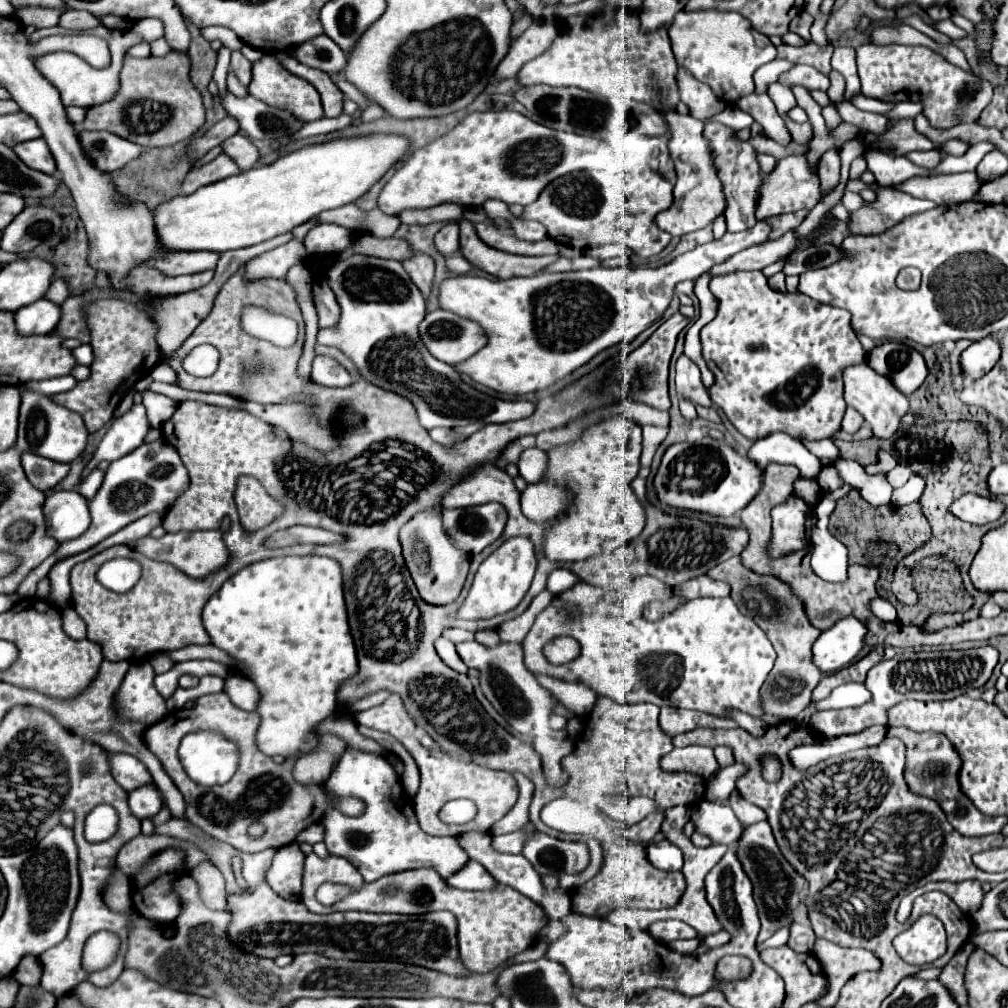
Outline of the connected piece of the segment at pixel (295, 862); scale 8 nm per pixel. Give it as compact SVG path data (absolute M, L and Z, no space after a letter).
M292 842L288 846L282 846L276 852L274 862L266 874L270 888L284 900L300 900L302 866L304 866L304 854L300 852L298 844Z

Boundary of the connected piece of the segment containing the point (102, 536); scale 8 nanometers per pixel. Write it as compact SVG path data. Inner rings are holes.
M156 440L152 444L142 444L134 452L120 458L118 462L110 464L106 470L106 480L104 480L102 488L98 490L94 500L90 500L90 514L92 514L90 528L78 540L68 540L66 544L60 544L58 556L50 556L50 560L46 560L46 564L40 564L38 568L34 568L34 572L30 572L30 576L26 576L26 580L20 584L18 596L20 598L32 598L36 594L36 584L42 578L46 578L48 570L58 560L96 546L98 542L106 540L114 532L122 530L130 522L146 516L150 512L164 514L174 504L178 494L182 494L188 488L188 484L190 484L188 470L184 468L176 448L166 444L164 440Z

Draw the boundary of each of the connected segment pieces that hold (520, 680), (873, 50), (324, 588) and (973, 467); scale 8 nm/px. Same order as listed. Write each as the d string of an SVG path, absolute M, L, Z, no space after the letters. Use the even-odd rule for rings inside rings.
M476 640L470 642L462 642L456 646L460 658L464 660L464 664L468 668L476 668L480 670L482 678L492 676L492 684L494 684L494 700L490 700L490 704L498 710L500 716L506 718L506 722L520 734L528 736L534 730L534 722L546 714L546 718L552 714L554 708L554 696L550 690L542 688L536 680L536 676L532 672L526 670L524 666L524 652L522 652L522 644L520 642L500 642L494 648L482 646Z
M860 46L856 48L858 76L862 82L862 94L866 98L896 102L896 94L916 94L918 102L922 102L922 114L928 118L932 128L950 130L962 122L976 122L982 110L992 100L992 84L984 78L974 76L972 72L964 72L958 66L946 62L940 54L932 52L926 46Z
M322 556L270 558L252 564L252 568L244 568L232 576L208 600L202 618L212 644L246 664L250 672L248 678L252 678L262 692L262 704L258 704L258 714L262 718L256 734L258 748L268 756L280 754L284 758L300 758L314 752L320 746L316 726L334 714L338 686L358 672L356 648L350 636L344 604L340 564Z
M946 420L946 422L934 422L930 426L914 426L914 444L916 444L916 452L912 458L910 468L920 474L926 482L926 490L920 498L922 504L922 512L924 516L930 520L932 526L932 542L928 542L926 546L918 548L916 552L912 552L910 556L906 556L904 560L900 560L896 572L894 572L894 582L892 582L892 592L900 602L918 602L918 594L912 586L914 578L912 578L912 568L918 560L932 556L932 554L942 554L942 556L950 556L950 560L958 566L962 580L964 580L964 588L972 594L974 598L974 606L972 612L964 612L964 614L940 614L940 616L930 616L928 622L924 624L926 630L938 630L944 626L958 626L962 622L974 620L980 616L980 608L982 604L990 598L988 592L980 592L972 586L970 578L968 578L968 568L972 564L972 558L976 556L980 544L982 544L982 536L990 530L990 528L976 528L972 524L966 524L958 518L954 518L948 512L948 506L962 494L966 492L974 492L980 496L992 496L988 492L988 474L992 470L992 460L990 460L990 448L988 448L988 434L970 420Z

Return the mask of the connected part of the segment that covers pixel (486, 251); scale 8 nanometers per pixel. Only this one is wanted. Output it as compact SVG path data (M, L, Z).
M466 218L460 222L460 252L472 266L496 278L534 276L560 258L560 254L530 258L530 256L510 256L508 252L498 252L496 248L490 248L482 244L482 240L478 240L474 224Z

